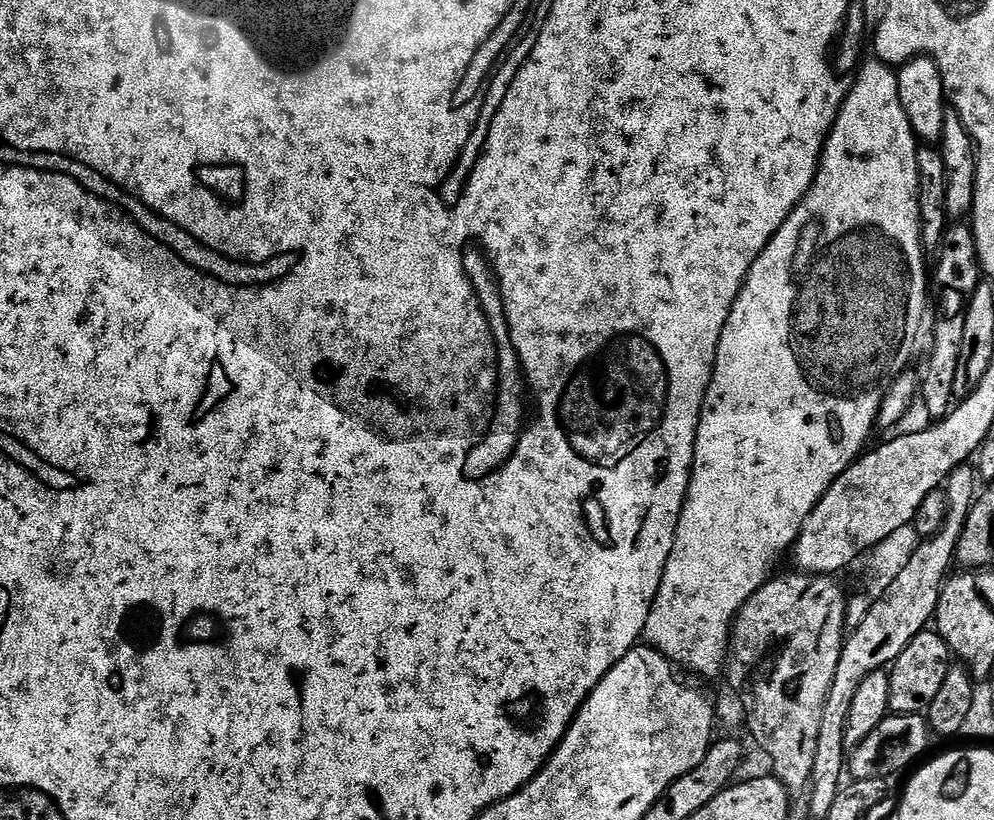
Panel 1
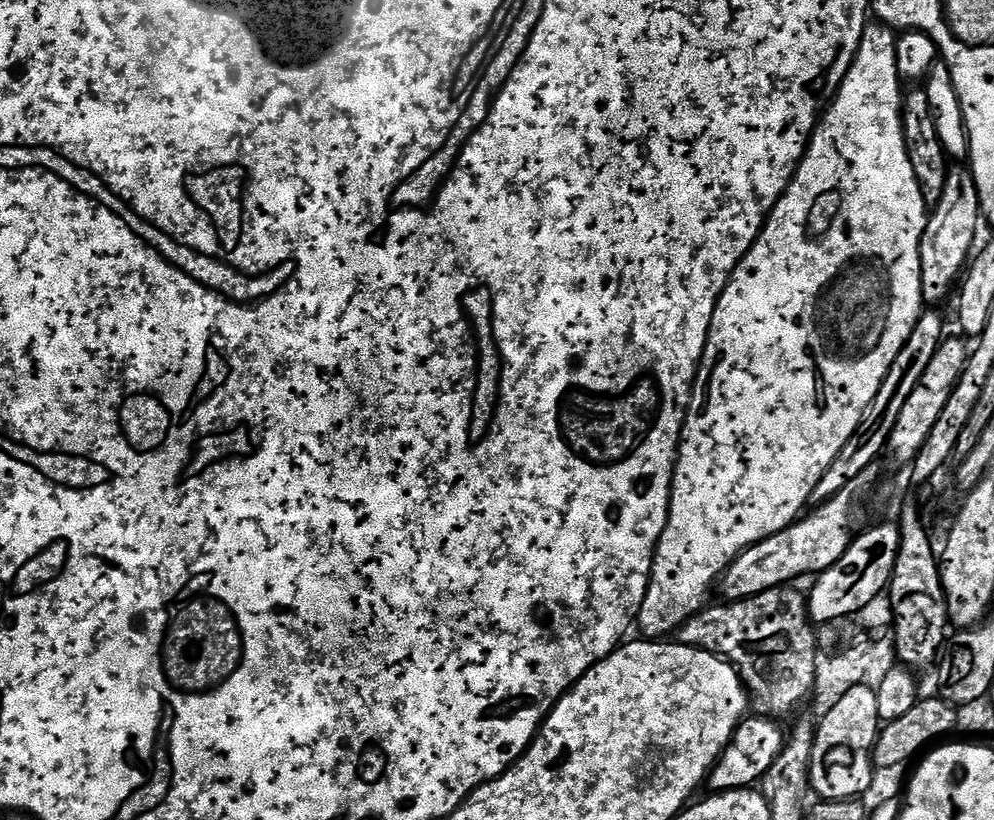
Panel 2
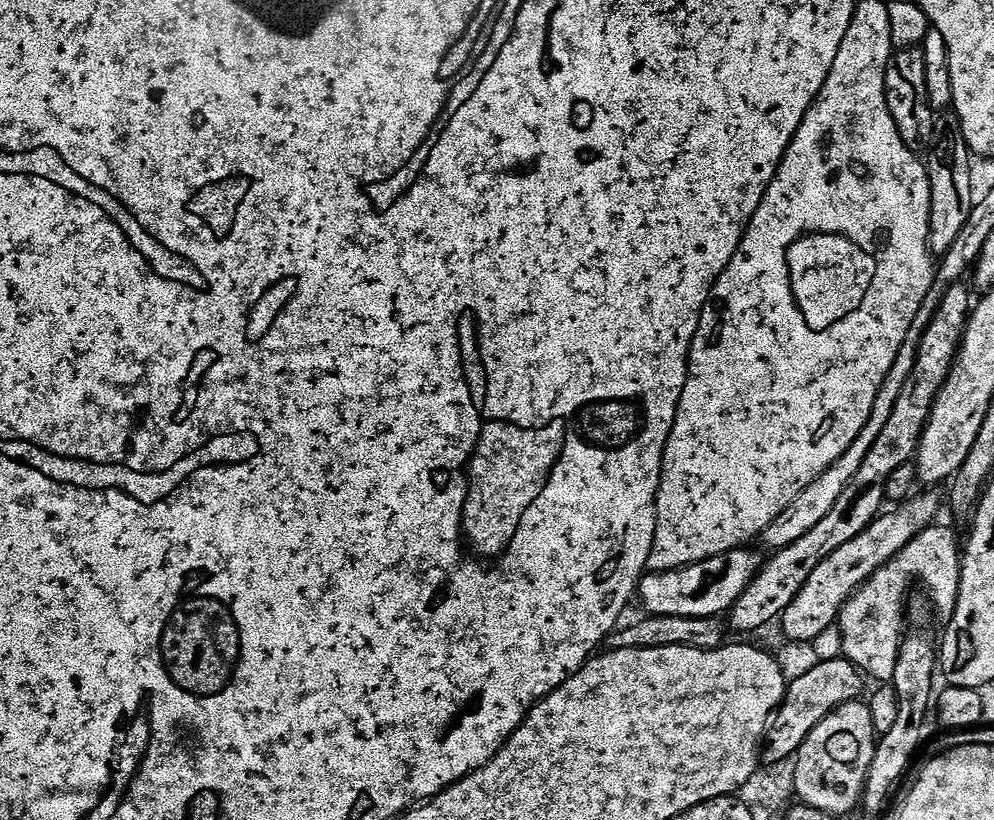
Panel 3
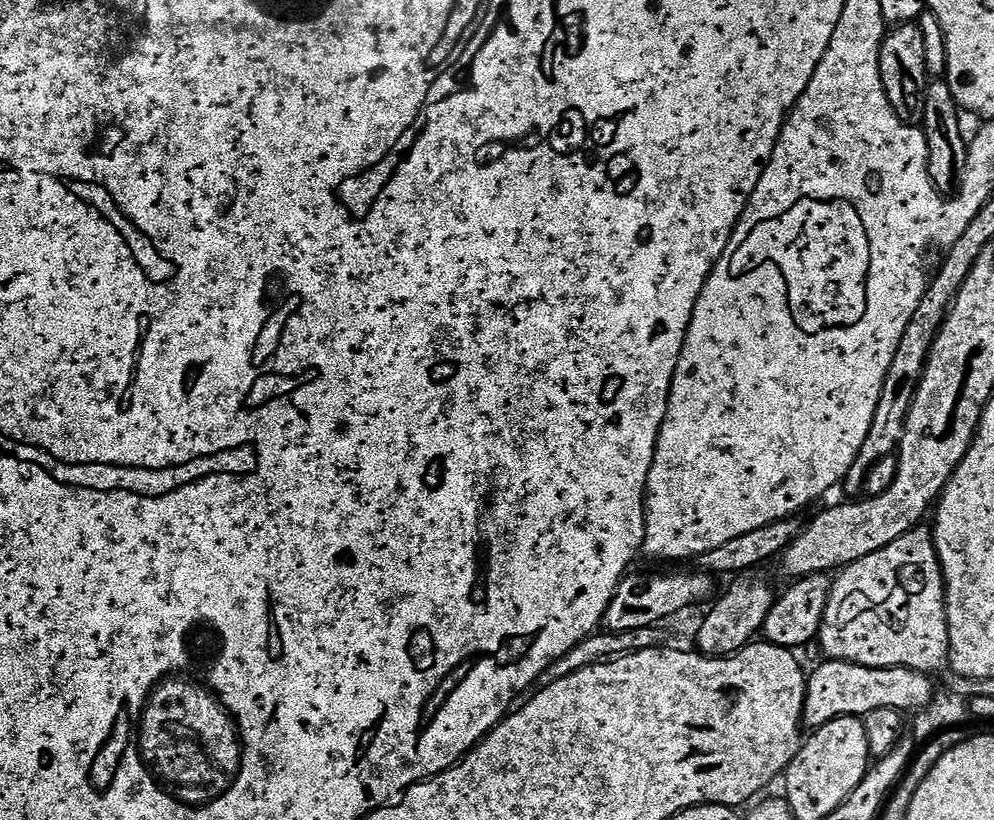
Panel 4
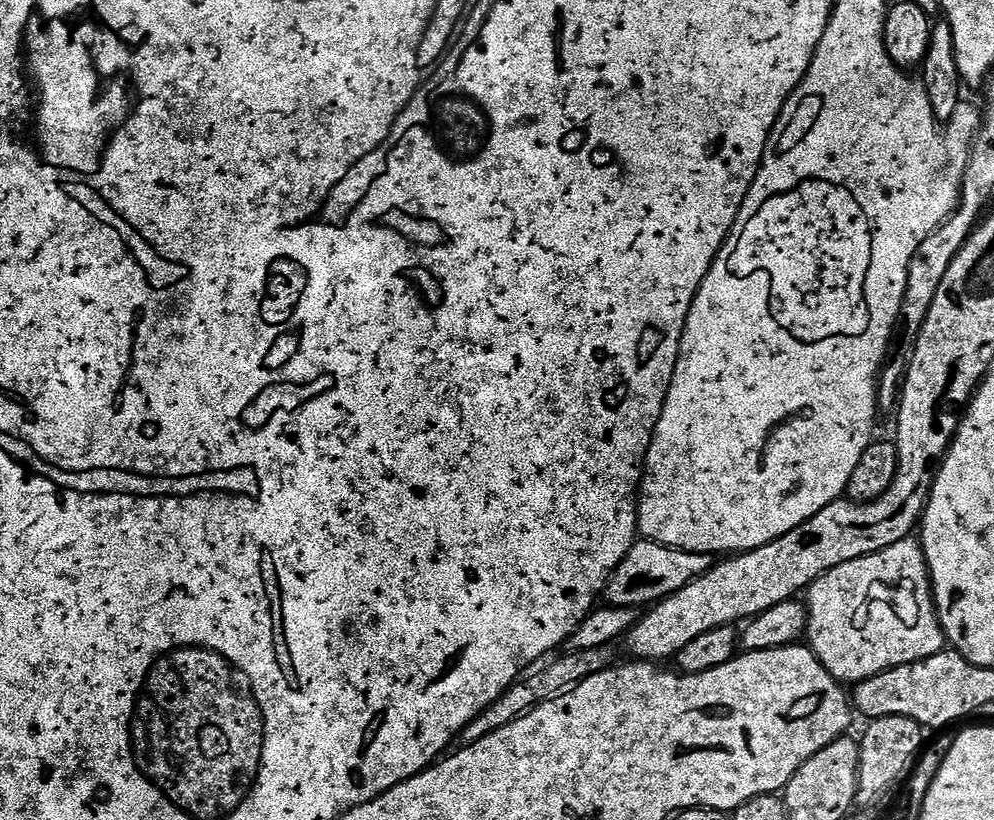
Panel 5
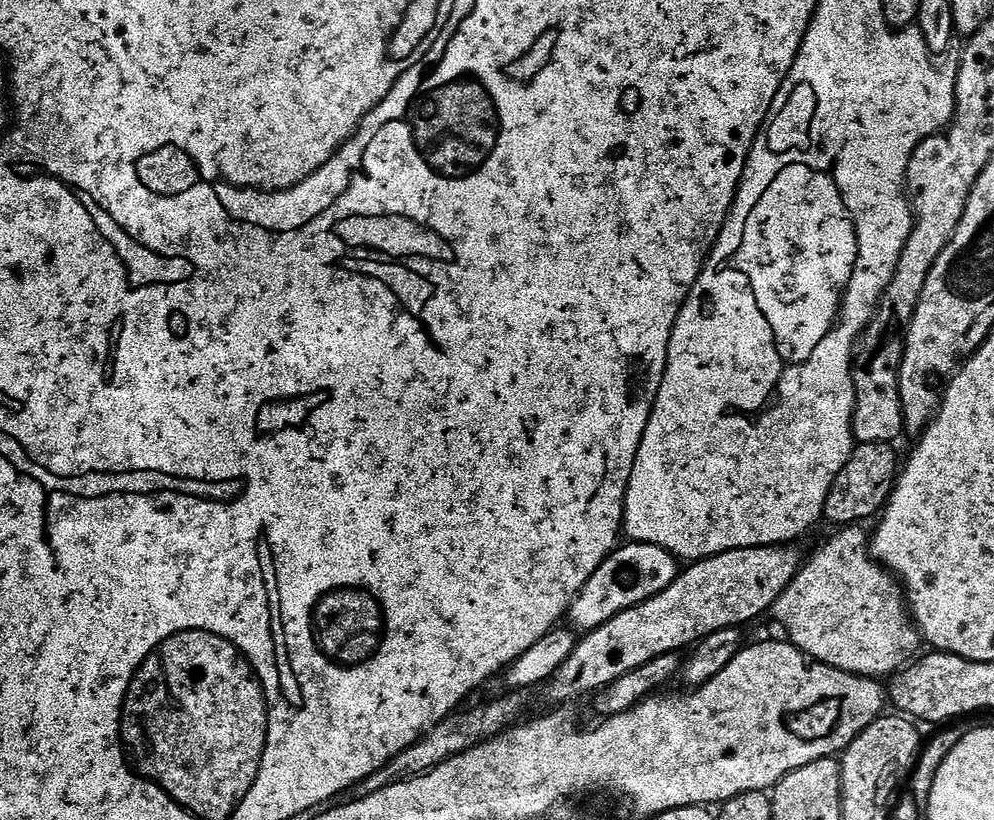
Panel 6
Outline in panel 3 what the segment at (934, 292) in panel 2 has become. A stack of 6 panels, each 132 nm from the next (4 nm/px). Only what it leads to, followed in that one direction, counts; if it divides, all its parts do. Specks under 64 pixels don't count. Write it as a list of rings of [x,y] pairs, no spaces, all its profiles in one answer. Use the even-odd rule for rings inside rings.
[[[940,114],[936,117],[936,137],[926,158],[928,181],[931,186],[930,230],[928,247],[935,257],[948,253],[962,227],[966,226],[976,201],[972,182],[972,154],[968,143],[960,133],[960,117],[955,114]]]

